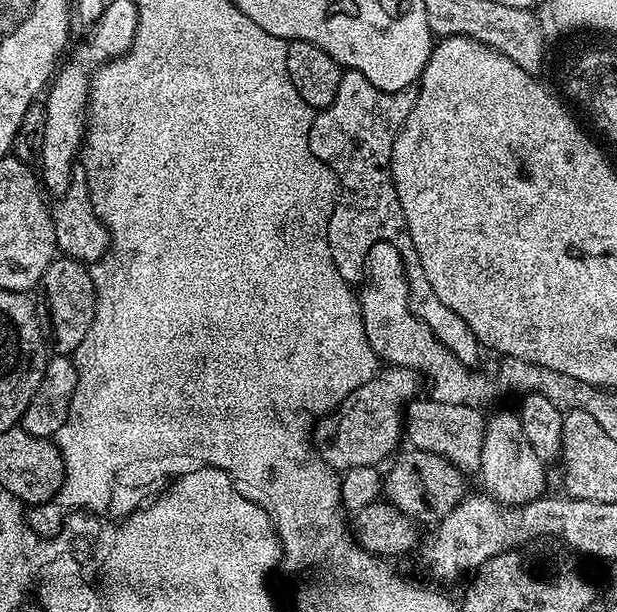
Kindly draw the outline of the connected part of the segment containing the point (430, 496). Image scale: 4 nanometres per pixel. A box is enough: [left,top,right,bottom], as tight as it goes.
[383,448,466,525]

